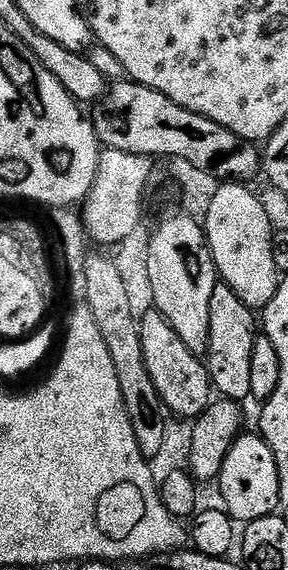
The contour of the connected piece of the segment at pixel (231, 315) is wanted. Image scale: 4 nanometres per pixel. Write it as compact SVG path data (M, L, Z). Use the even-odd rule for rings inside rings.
M216 283L213 298L209 301L209 346L205 363L211 376L212 389L220 397L243 402L251 396L251 367L256 339L256 313L247 308L227 284Z

